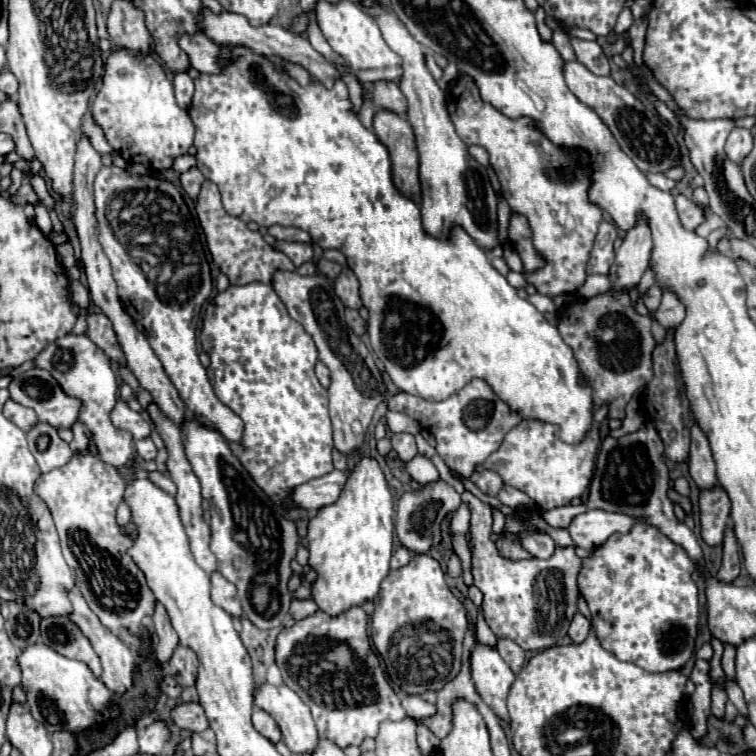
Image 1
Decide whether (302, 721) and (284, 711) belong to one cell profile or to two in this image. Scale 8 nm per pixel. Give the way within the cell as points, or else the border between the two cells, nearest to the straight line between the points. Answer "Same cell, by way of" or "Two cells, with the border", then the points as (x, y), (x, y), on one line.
Same cell, by way of (292, 718)

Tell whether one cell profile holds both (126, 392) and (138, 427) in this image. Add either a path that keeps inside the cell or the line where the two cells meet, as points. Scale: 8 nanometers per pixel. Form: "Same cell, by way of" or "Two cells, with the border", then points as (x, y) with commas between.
Two cells, with the border (118, 396), (121, 396), (123, 399), (125, 399), (125, 401), (127, 401), (127, 403), (135, 411), (140, 412)

